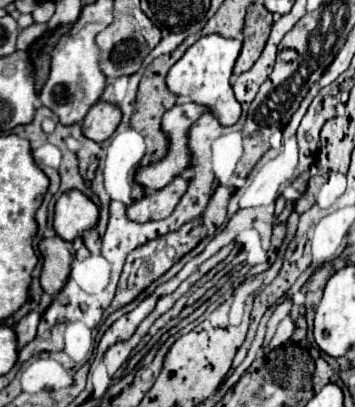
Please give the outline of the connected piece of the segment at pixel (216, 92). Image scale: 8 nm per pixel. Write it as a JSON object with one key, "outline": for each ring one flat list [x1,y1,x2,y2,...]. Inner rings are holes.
{"outline":[[208,35,200,37,184,55,178,63,172,65,168,71,166,83,174,95,184,95,190,97,194,103,206,105,212,109,212,113,222,119,222,125,234,125,240,115,242,107,234,97,230,77,232,77,232,67,240,55,242,41,240,39,222,39,220,35]]}

